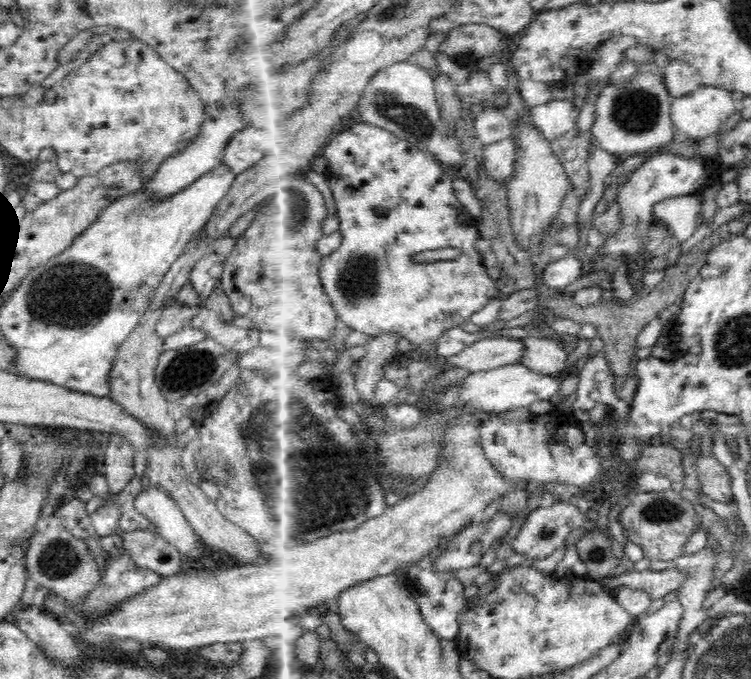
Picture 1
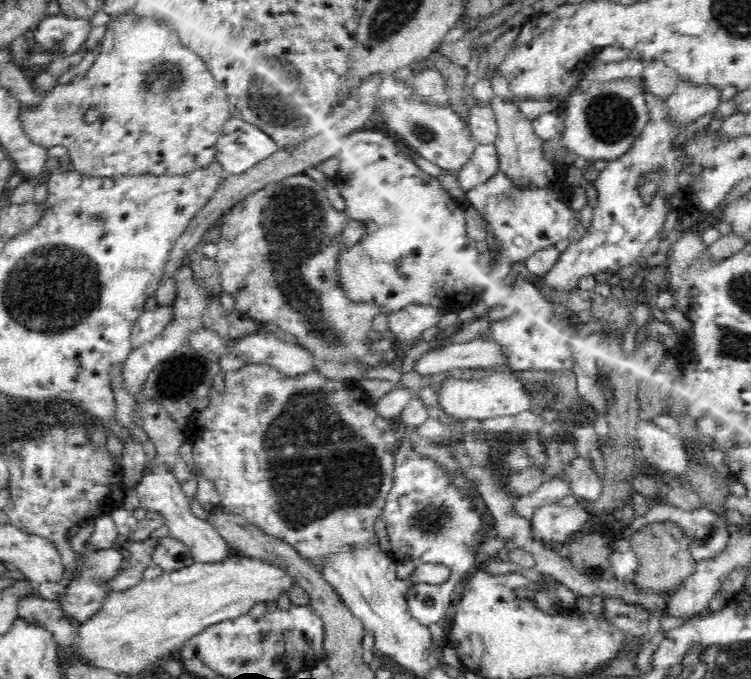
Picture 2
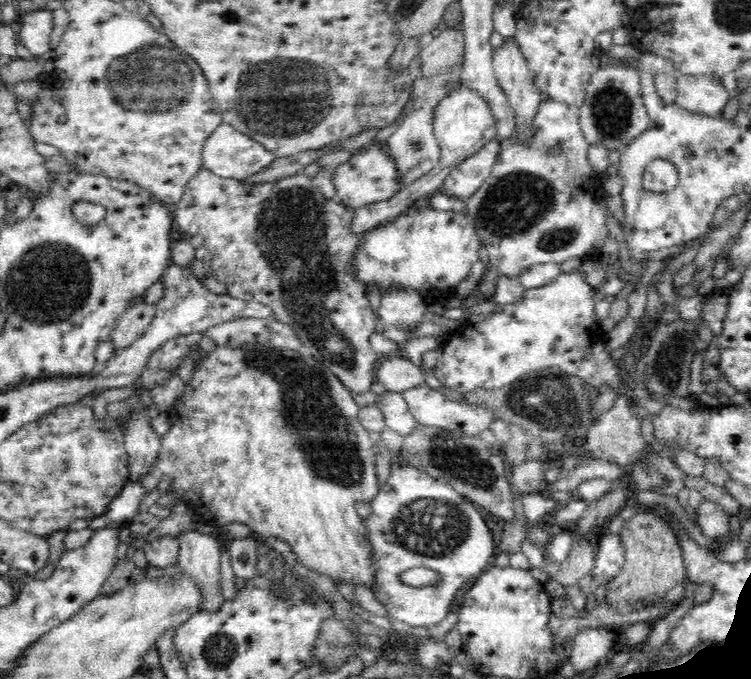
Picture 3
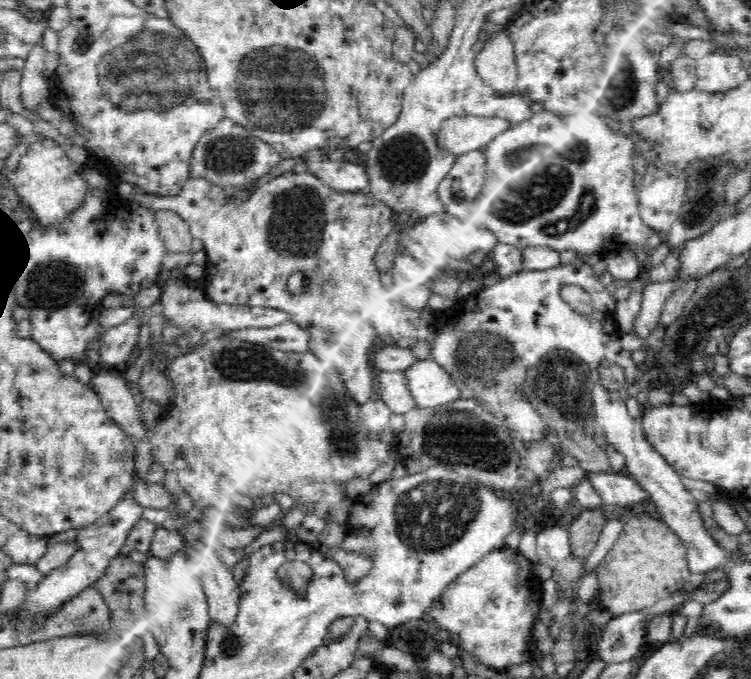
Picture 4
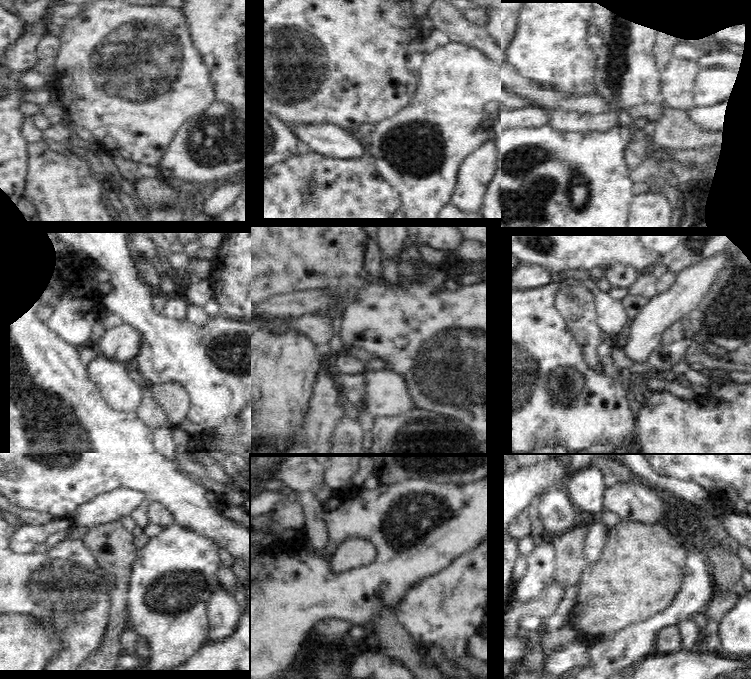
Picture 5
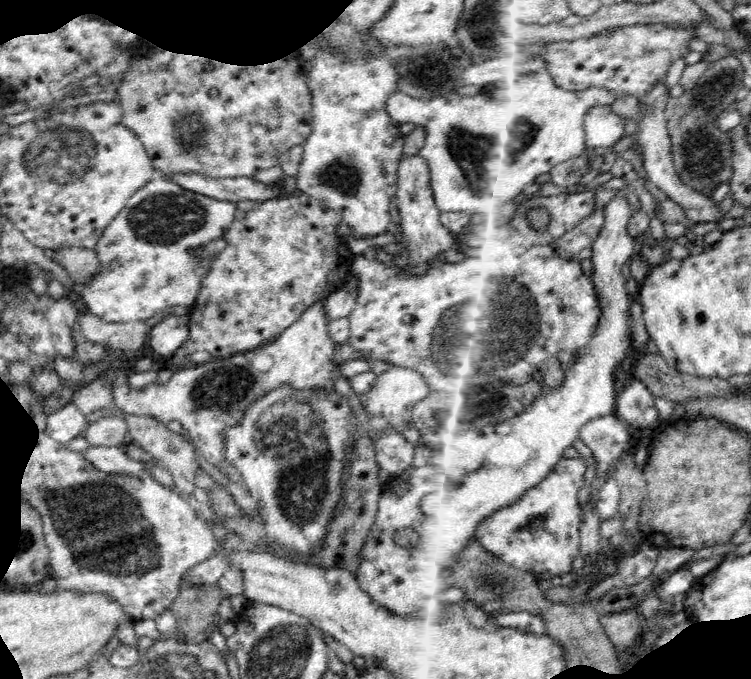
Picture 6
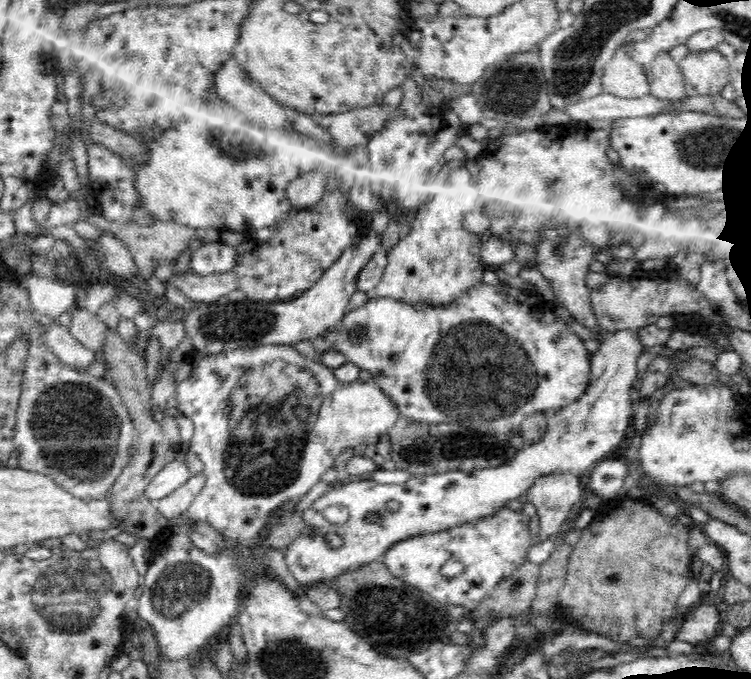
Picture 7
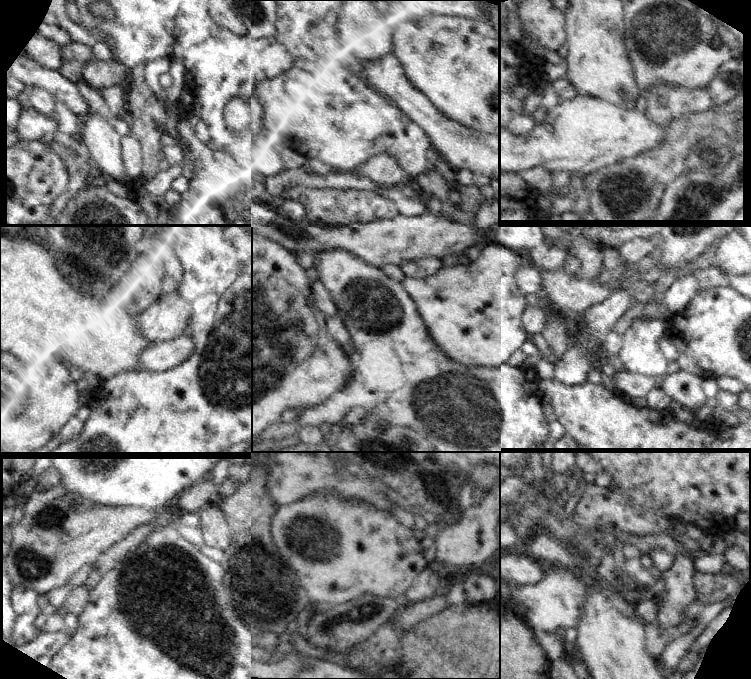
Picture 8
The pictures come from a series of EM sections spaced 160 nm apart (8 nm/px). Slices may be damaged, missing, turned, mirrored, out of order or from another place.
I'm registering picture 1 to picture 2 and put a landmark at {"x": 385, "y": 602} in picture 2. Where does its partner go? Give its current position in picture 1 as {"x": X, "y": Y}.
{"x": 394, "y": 611}

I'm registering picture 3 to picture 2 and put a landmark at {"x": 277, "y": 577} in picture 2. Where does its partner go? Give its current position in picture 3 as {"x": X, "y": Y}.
{"x": 258, "y": 581}

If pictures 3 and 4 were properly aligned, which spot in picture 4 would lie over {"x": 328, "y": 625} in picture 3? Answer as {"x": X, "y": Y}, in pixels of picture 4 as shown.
{"x": 336, "y": 621}

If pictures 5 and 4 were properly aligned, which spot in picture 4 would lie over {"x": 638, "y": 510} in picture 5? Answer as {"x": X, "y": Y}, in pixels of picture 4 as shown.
{"x": 644, "y": 507}

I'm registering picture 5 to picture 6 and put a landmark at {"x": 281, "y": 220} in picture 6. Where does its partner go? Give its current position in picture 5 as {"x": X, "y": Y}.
{"x": 339, "y": 172}

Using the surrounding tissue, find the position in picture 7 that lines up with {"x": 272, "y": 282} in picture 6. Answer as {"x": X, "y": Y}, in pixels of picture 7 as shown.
{"x": 314, "y": 244}

